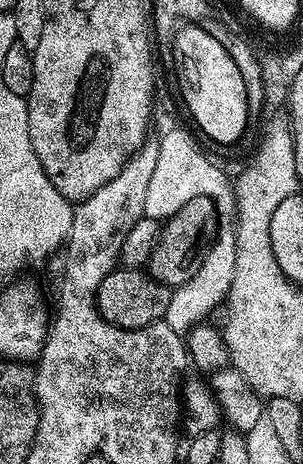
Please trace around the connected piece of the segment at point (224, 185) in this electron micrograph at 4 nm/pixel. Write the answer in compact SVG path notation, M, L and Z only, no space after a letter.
M168 129L158 137L160 142L160 154L158 163L154 167L154 175L150 178L150 187L146 191L146 203L144 204L144 216L152 217L158 222L177 213L190 199L195 197L210 197L216 205L216 212L221 218L231 218L236 212L236 194L233 182L229 179L202 150L196 146L196 141L184 129Z

